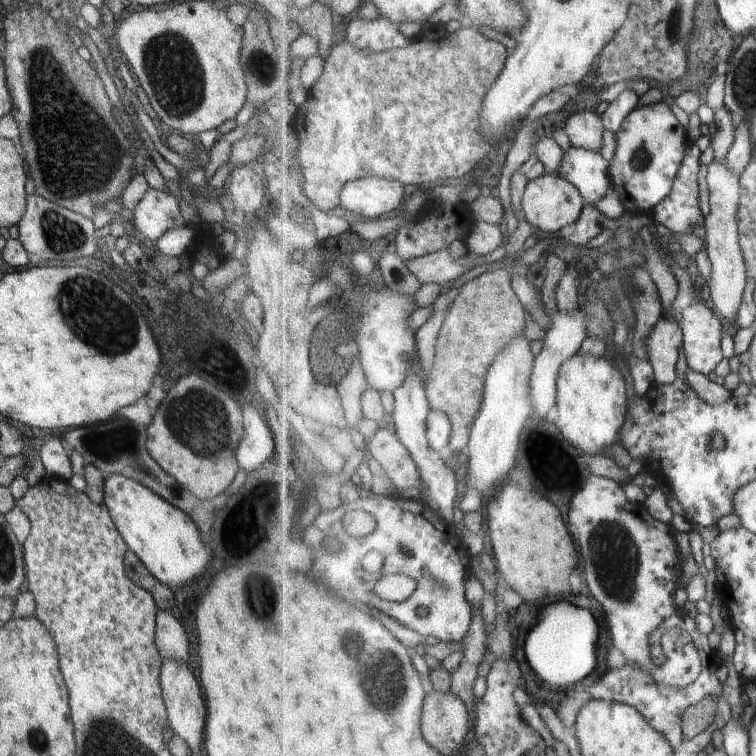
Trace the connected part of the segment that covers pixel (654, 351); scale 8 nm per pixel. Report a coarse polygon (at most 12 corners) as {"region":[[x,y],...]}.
{"region":[[662,318],[646,342],[658,383],[674,384],[682,326]]}

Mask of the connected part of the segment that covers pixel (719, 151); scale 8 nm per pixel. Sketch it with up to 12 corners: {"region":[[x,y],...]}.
{"region":[[725,104],[714,111],[718,131],[711,139],[715,161],[735,146],[738,123]]}

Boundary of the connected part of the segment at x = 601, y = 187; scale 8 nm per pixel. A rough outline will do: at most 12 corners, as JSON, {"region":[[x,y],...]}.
{"region":[[572,146],[560,174],[598,207],[612,186],[602,154]]}

